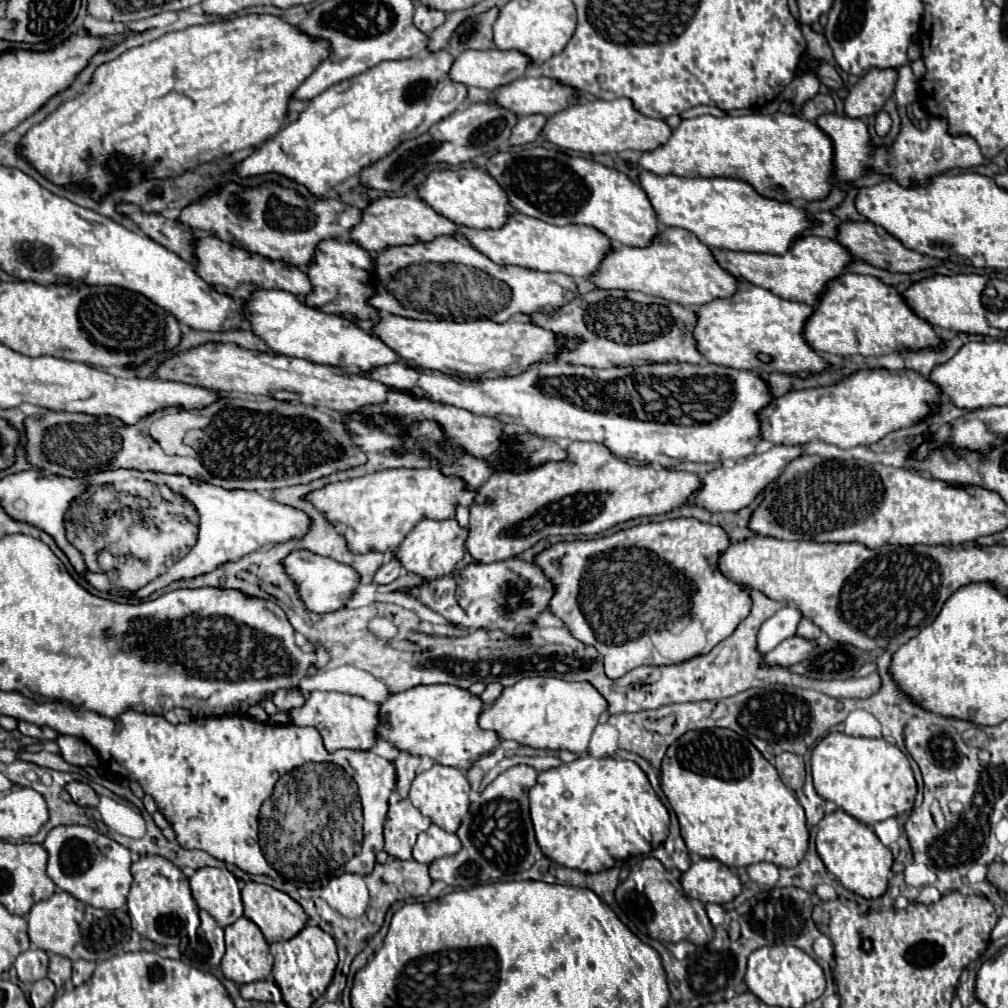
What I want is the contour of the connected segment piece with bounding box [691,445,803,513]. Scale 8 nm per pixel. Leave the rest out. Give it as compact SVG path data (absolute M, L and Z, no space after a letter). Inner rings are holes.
M775 445L767 453L753 455L735 463L733 467L717 467L701 477L701 487L691 495L691 503L703 507L711 513L725 513L725 511L739 511L753 503L753 499L773 483L785 469L787 463L803 455L803 445Z

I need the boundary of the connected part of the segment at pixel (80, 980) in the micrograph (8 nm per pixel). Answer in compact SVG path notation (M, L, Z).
M79 959L79 961L75 961L72 965L72 982L74 987L79 987L83 985L83 983L87 982L87 979L91 979L91 975L93 975L93 971L95 971L95 963L91 963L91 961L87 961L87 959Z

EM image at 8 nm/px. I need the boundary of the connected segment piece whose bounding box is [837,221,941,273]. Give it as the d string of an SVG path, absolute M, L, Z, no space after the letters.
M845 221L845 223L841 223L837 241L839 241L843 247L847 247L855 259L867 261L869 265L875 265L875 267L887 269L887 271L895 271L895 273L917 273L917 271L921 271L921 269L929 269L929 267L941 265L939 259L933 259L933 257L929 257L929 255L921 255L921 253L917 253L917 251L913 251L913 249L903 247L903 243L901 243L899 239L895 239L895 237L889 235L883 227L879 227L879 225L871 223L871 221L863 221L863 223Z

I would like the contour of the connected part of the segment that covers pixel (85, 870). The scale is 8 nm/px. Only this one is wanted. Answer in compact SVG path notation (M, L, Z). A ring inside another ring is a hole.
M59 825L59 827L53 827L47 833L43 847L49 853L47 875L53 879L53 883L59 889L71 893L75 899L81 899L81 901L85 901L93 907L101 907L101 909L119 909L119 907L125 905L127 893L131 889L131 883L133 883L133 875L129 871L129 867L131 867L129 849L125 849L123 845L119 845L117 841L109 839L107 835L95 831L89 825Z

